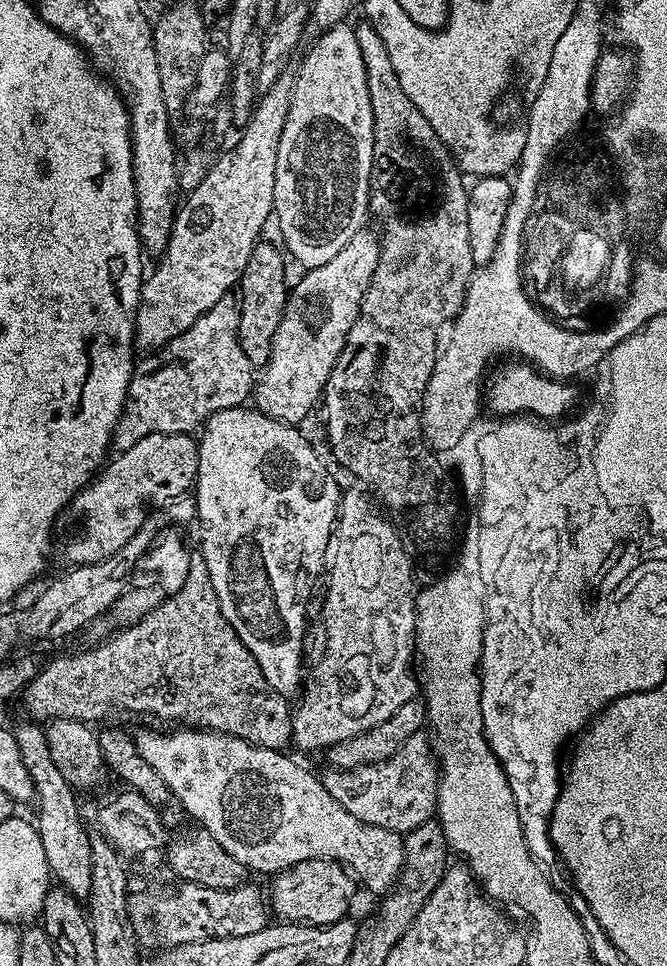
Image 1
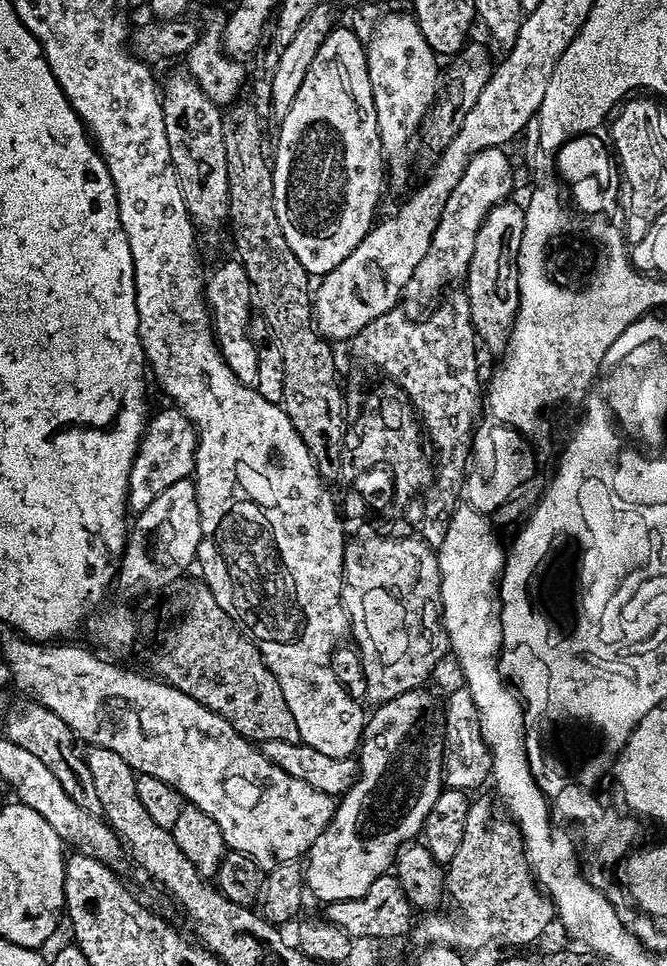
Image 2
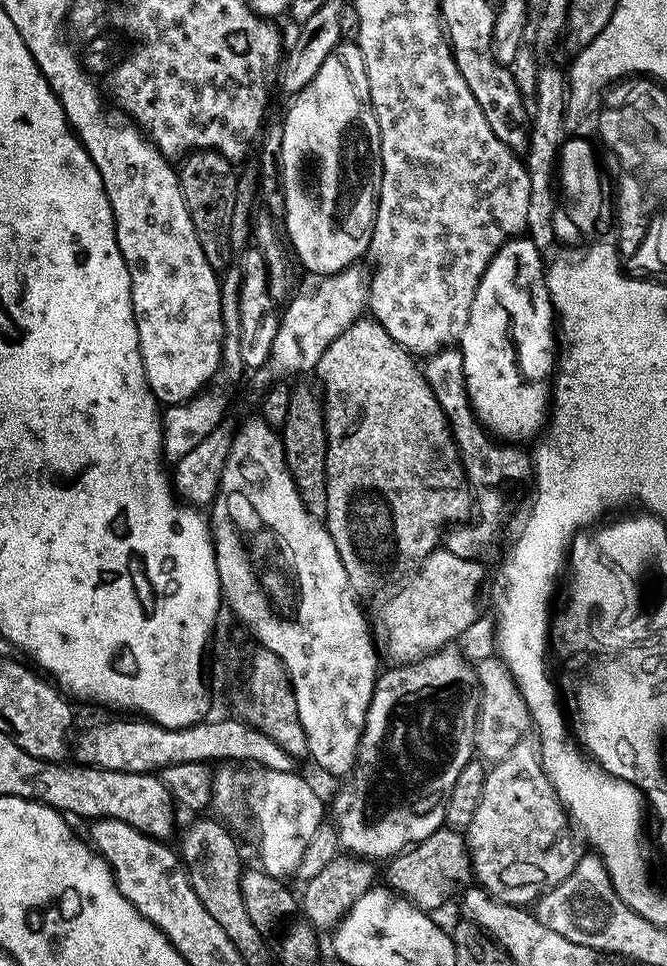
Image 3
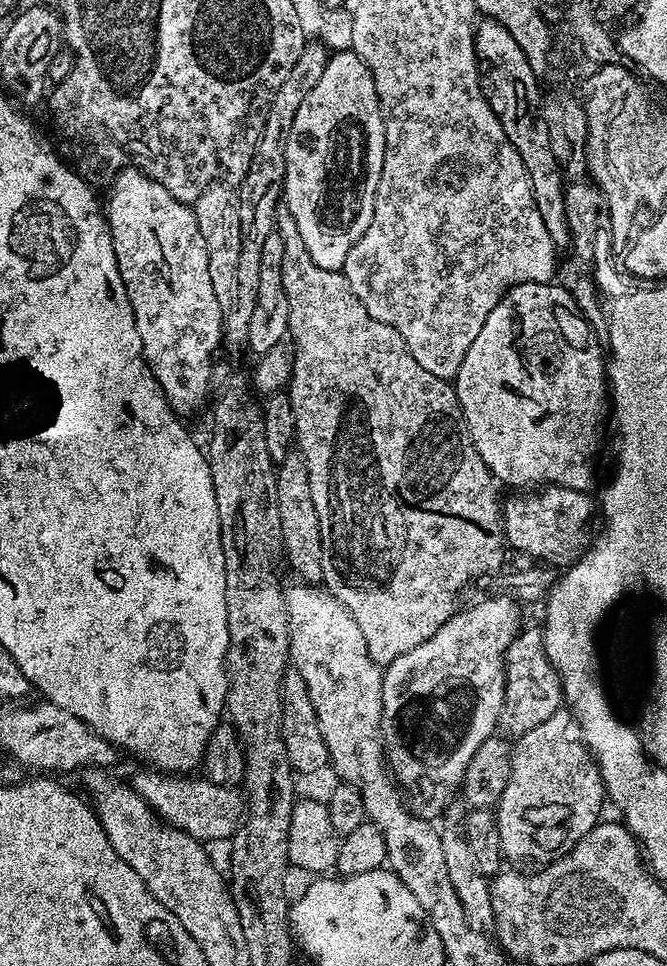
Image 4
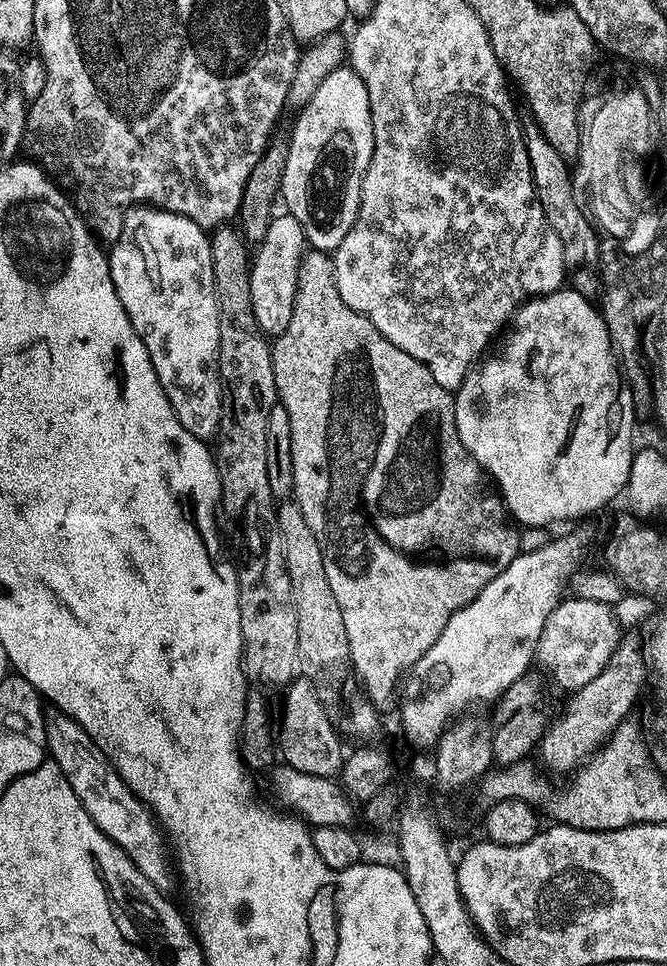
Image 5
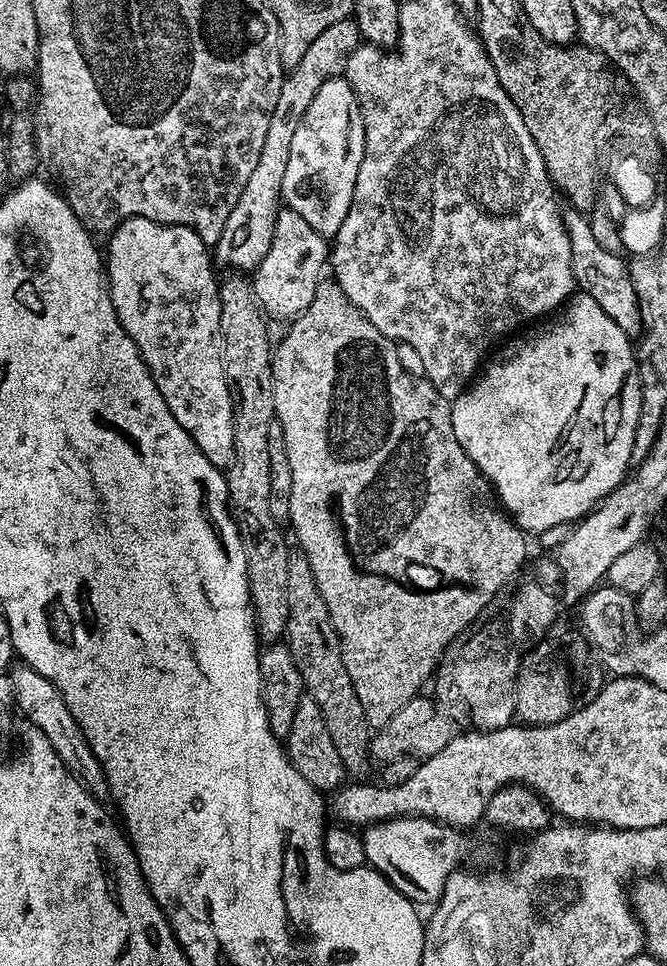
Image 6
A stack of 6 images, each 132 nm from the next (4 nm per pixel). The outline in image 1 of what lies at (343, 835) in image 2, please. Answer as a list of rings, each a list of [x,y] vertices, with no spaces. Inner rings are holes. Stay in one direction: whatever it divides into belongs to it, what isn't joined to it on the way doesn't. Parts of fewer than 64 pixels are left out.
[[[307,860],[296,863],[285,872],[275,873],[271,880],[270,904],[275,915],[276,912],[280,915],[277,917],[288,922],[303,922],[323,927],[336,924],[349,915],[348,903],[357,888],[349,869],[343,864],[337,864],[335,860]]]

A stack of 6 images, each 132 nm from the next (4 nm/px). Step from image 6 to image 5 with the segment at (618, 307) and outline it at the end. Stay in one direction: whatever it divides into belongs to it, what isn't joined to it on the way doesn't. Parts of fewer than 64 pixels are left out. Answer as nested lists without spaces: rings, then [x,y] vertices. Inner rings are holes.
[[[525,119],[522,127],[526,158],[530,158],[530,174],[536,197],[550,230],[554,230],[554,234],[558,234],[558,242],[562,242],[562,262],[567,283],[578,294],[589,298],[595,297],[596,290],[600,290],[602,286],[600,269],[597,268],[600,240],[589,215],[583,213],[575,202],[576,192],[572,189],[573,169],[566,157],[558,154],[558,150],[554,150],[550,142],[546,142],[546,134],[542,134],[535,120]]]

